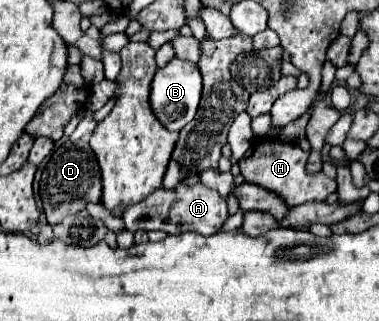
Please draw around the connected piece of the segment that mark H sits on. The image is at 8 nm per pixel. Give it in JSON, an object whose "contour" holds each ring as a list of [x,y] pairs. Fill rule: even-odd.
{"contour":[[[269,138],[263,142],[259,140],[253,142],[251,148],[245,152],[245,156],[239,160],[239,168],[247,182],[253,182],[277,192],[289,206],[299,206],[305,202],[325,200],[329,194],[337,190],[335,178],[329,178],[325,172],[317,172],[317,174],[307,172],[307,158],[309,158],[309,152],[301,150],[297,144],[287,144],[279,138]]]}

